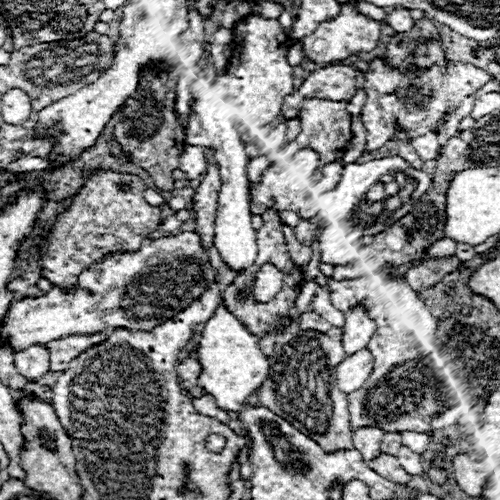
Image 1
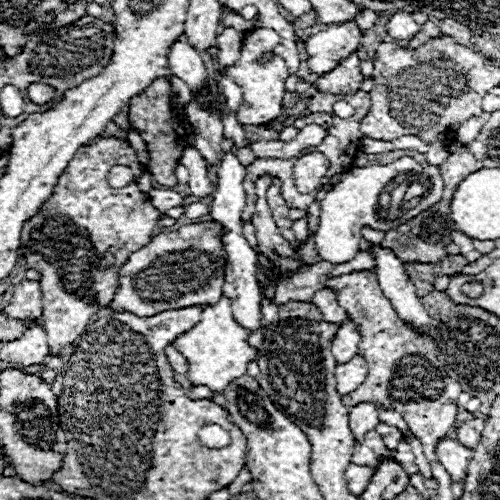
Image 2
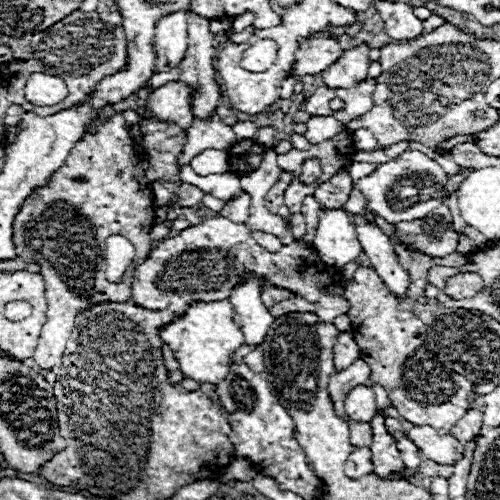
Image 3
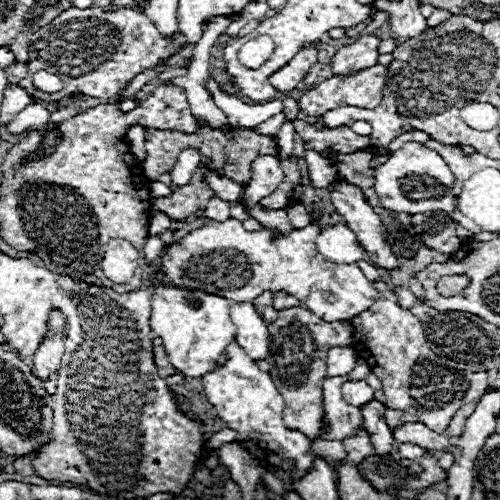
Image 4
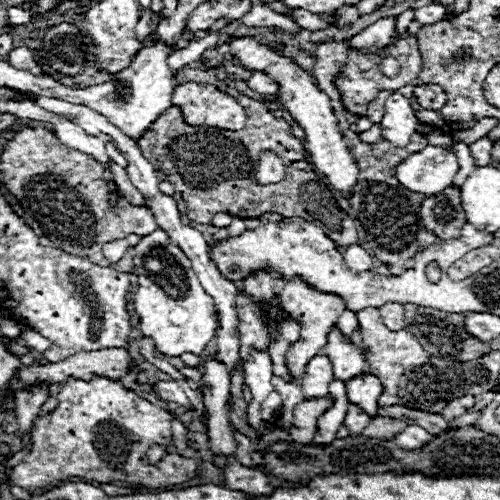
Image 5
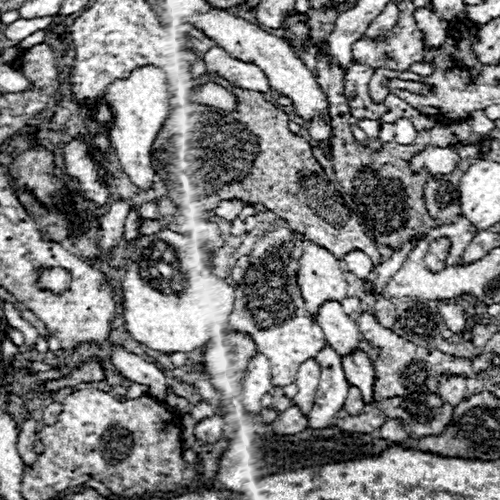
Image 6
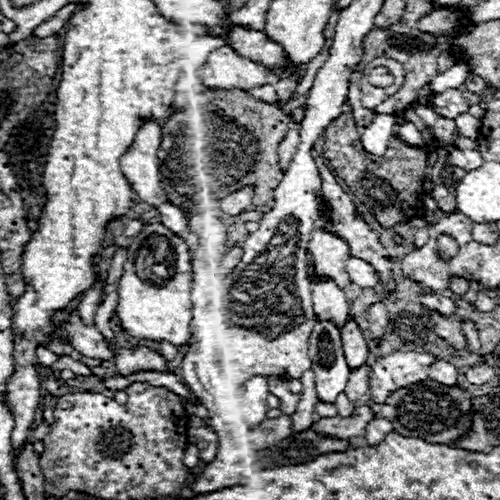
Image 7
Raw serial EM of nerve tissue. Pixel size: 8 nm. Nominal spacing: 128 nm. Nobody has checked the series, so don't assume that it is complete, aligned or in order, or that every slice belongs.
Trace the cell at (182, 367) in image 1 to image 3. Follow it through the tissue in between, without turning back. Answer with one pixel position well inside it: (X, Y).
(172, 364)

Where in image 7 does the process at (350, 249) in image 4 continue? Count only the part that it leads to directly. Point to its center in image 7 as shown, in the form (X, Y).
(362, 273)

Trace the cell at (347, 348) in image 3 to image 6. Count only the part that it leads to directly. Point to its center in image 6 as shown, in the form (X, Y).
(308, 381)

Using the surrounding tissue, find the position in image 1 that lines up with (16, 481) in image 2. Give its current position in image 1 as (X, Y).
(20, 486)

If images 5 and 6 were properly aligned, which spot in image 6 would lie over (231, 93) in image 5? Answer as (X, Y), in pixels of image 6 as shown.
(230, 88)

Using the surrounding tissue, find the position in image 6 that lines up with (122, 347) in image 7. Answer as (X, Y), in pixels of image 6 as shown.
(123, 347)

